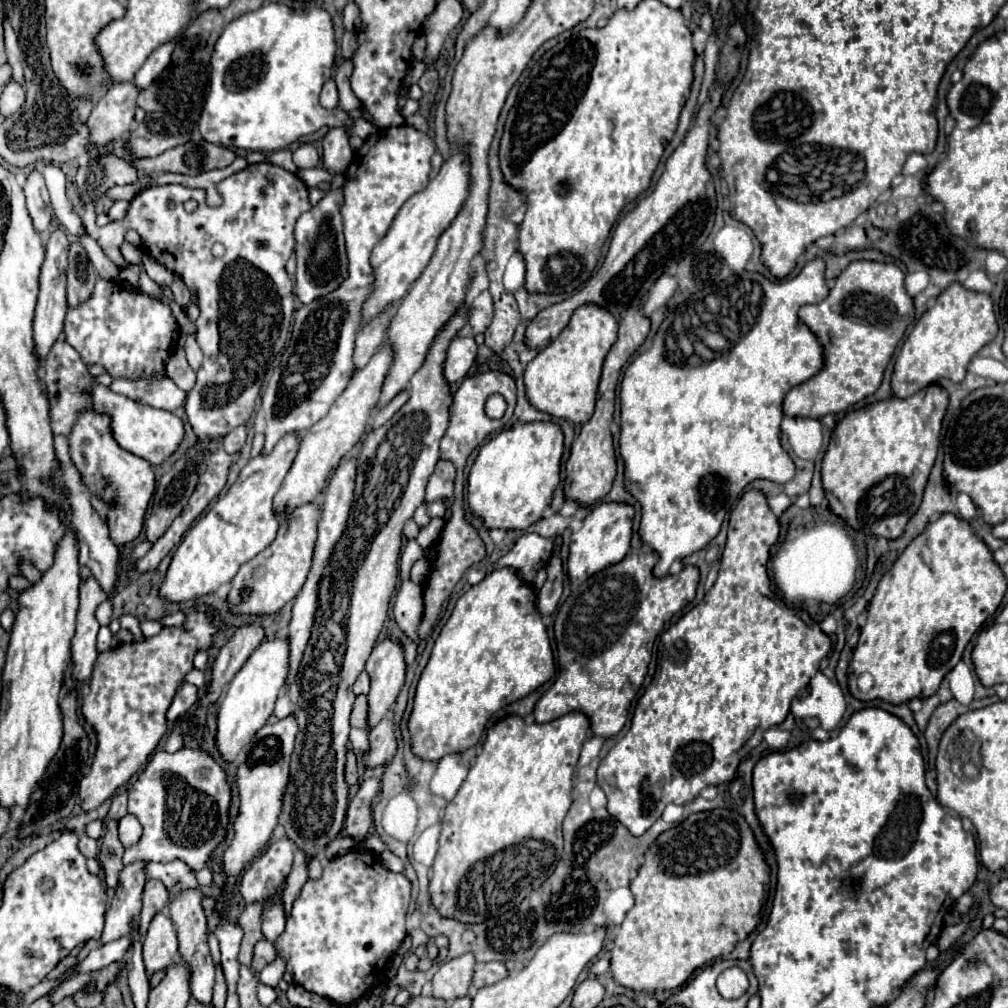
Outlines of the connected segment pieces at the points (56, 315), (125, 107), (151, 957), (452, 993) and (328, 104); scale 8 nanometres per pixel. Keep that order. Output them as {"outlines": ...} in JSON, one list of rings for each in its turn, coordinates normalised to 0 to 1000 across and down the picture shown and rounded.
{"outlines":[[[[54,227],[48,241],[46,241],[46,259],[42,263],[42,273],[40,273],[40,293],[38,293],[38,303],[36,303],[36,313],[34,313],[34,350],[38,358],[44,358],[52,342],[62,330],[63,314],[65,314],[65,267],[67,267],[67,235],[63,229]]],[[[133,82],[111,84],[105,94],[93,104],[87,116],[87,142],[89,144],[107,144],[109,140],[125,138],[133,122],[137,88]]],[[[157,904],[147,920],[147,928],[143,930],[145,963],[153,965],[167,959],[175,945],[177,945],[175,918],[163,904]]],[[[468,945],[440,953],[429,971],[431,989],[440,991],[440,993],[460,989],[468,975],[470,957],[472,957],[472,953],[470,953]]],[[[329,78],[323,80],[323,84],[319,86],[317,104],[323,106],[323,108],[331,108],[331,106],[335,106],[335,90],[333,90],[333,82],[331,82]]]]}

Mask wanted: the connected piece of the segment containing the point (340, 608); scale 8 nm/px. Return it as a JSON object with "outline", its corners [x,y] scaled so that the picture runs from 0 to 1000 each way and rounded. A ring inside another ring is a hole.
{"outline":[[[456,307],[444,322],[437,328],[433,338],[427,344],[423,360],[413,368],[407,378],[407,396],[403,402],[393,408],[393,412],[375,426],[369,426],[359,438],[359,449],[355,453],[353,463],[353,489],[347,505],[345,523],[339,535],[329,549],[327,561],[323,563],[321,574],[317,578],[317,598],[313,606],[313,616],[310,622],[310,632],[306,644],[302,646],[302,654],[298,658],[298,666],[294,670],[294,680],[298,686],[294,713],[298,725],[294,729],[294,741],[288,757],[288,775],[282,789],[282,805],[278,809],[278,818],[282,826],[294,836],[294,840],[302,842],[308,850],[317,846],[339,822],[345,803],[345,779],[341,775],[341,755],[343,755],[343,737],[347,727],[347,705],[351,697],[349,678],[361,666],[363,654],[373,638],[373,632],[381,620],[387,592],[391,588],[391,580],[395,574],[395,553],[399,545],[399,523],[405,515],[409,515],[413,503],[421,497],[423,479],[437,455],[435,441],[444,424],[444,404],[448,400],[446,384],[438,372],[438,360],[442,352],[444,340],[452,334],[452,330],[462,320],[462,309]]]}

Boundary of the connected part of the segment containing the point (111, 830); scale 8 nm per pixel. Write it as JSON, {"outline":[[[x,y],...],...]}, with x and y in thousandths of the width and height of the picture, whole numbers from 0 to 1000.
{"outline":[[[109,813],[105,816],[105,828],[101,830],[101,840],[99,840],[99,846],[97,846],[97,854],[103,860],[105,878],[109,882],[115,882],[119,864],[123,862],[121,846],[123,846],[123,838],[117,832],[117,814]]]}

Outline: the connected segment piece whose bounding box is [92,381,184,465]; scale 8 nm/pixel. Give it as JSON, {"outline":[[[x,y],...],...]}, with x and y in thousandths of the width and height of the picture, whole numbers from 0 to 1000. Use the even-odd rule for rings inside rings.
{"outline":[[[93,378],[91,396],[93,396],[93,404],[91,406],[95,410],[101,410],[101,412],[109,414],[111,434],[115,436],[115,439],[121,445],[145,455],[151,461],[159,461],[165,453],[169,453],[177,445],[177,441],[179,441],[181,434],[183,434],[181,418],[169,408],[147,404],[145,400],[135,400],[135,398],[127,396],[125,392],[111,390],[107,384],[97,382],[95,378]]]}

